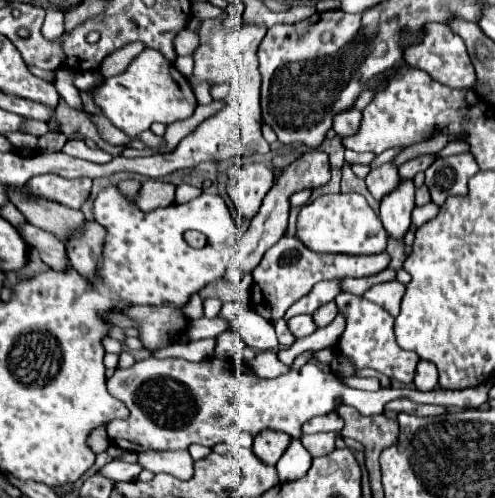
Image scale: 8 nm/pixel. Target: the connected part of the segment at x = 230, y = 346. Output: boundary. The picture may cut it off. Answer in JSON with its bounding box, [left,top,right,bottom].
[215,331,245,371]

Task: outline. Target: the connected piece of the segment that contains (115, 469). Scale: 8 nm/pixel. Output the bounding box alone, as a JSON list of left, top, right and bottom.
[99,459,141,481]

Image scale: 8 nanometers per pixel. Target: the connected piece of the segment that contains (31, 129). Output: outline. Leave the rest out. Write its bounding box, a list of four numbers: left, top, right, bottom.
[20,118,49,137]

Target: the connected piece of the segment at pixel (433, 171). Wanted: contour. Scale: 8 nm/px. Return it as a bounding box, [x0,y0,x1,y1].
[425,153,479,205]

